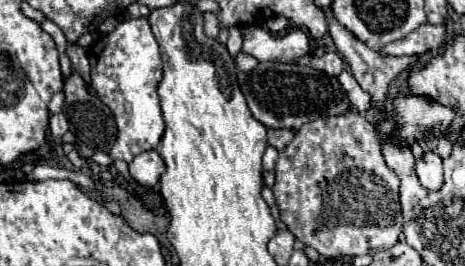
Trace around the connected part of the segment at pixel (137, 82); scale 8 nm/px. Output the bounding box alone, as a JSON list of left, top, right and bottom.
[87,20,165,162]

